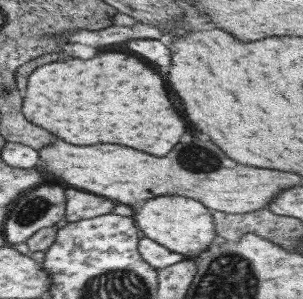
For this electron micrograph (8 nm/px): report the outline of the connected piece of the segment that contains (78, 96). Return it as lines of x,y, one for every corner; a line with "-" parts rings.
120,52
40,66
28,78
23,106
30,122
76,146
106,142
166,156
186,132
186,122
172,108
164,80
140,60

